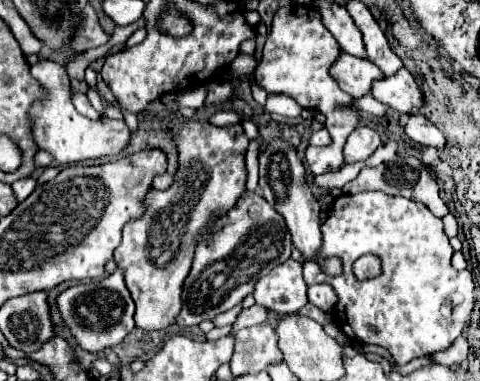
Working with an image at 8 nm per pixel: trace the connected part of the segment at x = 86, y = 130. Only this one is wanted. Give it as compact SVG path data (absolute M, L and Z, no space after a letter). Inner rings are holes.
M42 60L30 66L30 74L40 82L40 88L44 92L42 98L36 100L28 110L30 132L34 134L32 140L40 150L52 154L56 166L122 154L130 142L130 130L120 120L90 120L78 114L70 102L70 78L64 66L52 60Z

